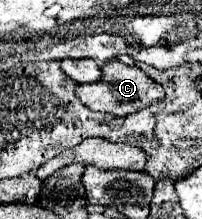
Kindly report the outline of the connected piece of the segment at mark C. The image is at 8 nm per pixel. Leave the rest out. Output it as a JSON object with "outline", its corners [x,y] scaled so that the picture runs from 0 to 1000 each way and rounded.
{"outline":[[[550,274],[550,292],[510,292],[510,365],[470,384],[381,384],[371,429],[411,475],[431,475],[470,511],[530,511],[559,530],[629,530],[649,511],[678,511],[688,493],[728,493],[767,466],[797,466],[817,420],[807,393],[757,374],[708,320],[688,320],[658,292],[619,292],[599,274]]]}

